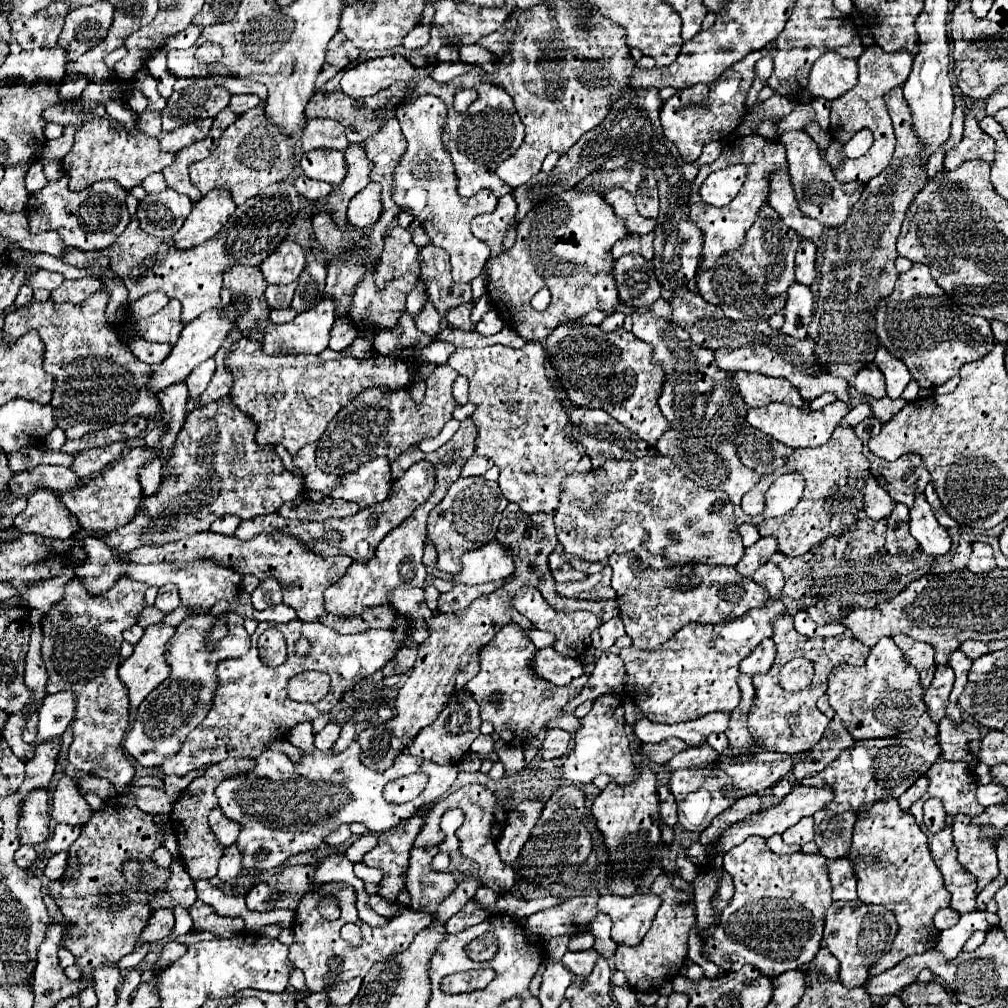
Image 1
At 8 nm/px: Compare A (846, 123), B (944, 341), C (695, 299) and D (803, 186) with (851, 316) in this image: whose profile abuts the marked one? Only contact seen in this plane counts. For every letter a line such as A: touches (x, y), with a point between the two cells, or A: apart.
A: touches (893, 131)
B: touches (876, 309)
C: touches (821, 364)
D: touches (850, 210)

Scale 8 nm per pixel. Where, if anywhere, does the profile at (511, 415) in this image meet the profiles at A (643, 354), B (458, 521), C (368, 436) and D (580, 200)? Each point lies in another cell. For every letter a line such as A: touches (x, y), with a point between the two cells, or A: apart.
A: touches (544, 348)
B: touches (502, 492)
C: touches (454, 369)
D: touches (535, 340)

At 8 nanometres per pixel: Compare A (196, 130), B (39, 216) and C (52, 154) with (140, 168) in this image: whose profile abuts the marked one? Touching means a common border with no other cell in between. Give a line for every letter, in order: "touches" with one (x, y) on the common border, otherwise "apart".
A: touches (164, 151)
B: touches (95, 182)
C: touches (73, 142)

